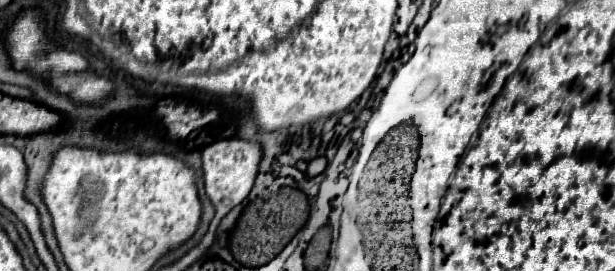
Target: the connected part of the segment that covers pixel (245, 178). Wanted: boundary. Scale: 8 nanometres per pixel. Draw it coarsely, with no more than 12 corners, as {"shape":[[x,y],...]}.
{"shape":[[217,140],[201,152],[215,206],[207,232],[253,188],[261,146]]}

